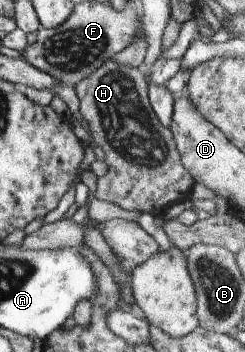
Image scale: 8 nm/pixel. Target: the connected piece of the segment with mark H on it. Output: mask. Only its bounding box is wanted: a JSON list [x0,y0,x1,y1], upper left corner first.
[74,60,194,213]

